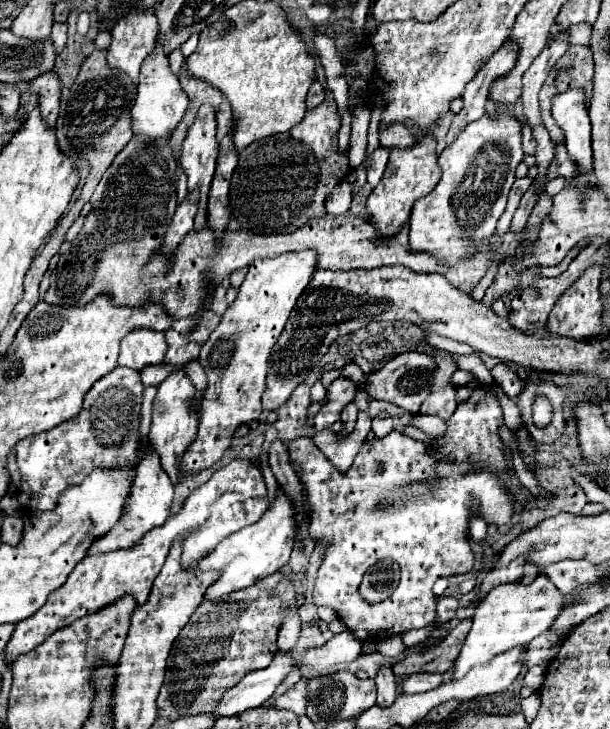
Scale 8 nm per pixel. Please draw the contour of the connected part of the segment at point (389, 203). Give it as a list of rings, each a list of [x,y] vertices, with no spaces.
[[[432,133],[424,135],[418,143],[414,143],[410,149],[392,149],[390,151],[390,161],[384,171],[382,181],[372,189],[368,197],[368,211],[370,211],[370,221],[374,227],[378,227],[382,237],[392,237],[394,233],[400,231],[402,225],[408,223],[412,205],[418,197],[424,197],[434,189],[434,185],[440,181],[442,169],[438,165],[438,153],[436,153],[436,139]]]

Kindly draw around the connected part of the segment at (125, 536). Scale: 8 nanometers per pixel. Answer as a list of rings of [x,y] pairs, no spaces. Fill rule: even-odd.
[[[150,453],[150,457],[142,457],[142,461],[138,461],[138,479],[132,485],[126,513],[116,523],[116,527],[110,529],[110,533],[106,537],[102,537],[102,541],[98,541],[98,545],[94,545],[94,549],[116,551],[116,549],[128,549],[130,545],[136,545],[150,529],[166,523],[166,519],[170,517],[172,495],[174,495],[174,485],[170,481],[170,477],[166,477],[164,469],[160,467],[160,457],[156,453]]]

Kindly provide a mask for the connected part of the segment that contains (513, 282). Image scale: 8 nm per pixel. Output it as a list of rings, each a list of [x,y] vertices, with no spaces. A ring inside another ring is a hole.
[[[506,261],[506,265],[502,265],[502,269],[498,269],[498,275],[494,277],[494,283],[486,291],[486,297],[484,297],[482,303],[492,305],[494,299],[498,299],[498,297],[506,295],[508,291],[516,289],[518,283],[520,283],[520,275],[514,273],[514,269],[510,269],[510,261]]]

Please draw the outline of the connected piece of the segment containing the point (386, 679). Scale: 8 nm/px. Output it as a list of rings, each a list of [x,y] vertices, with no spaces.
[[[390,661],[380,663],[380,669],[378,669],[374,681],[376,681],[376,687],[378,687],[378,705],[390,707],[394,703],[394,699],[398,697],[396,695],[396,679],[394,679]]]

